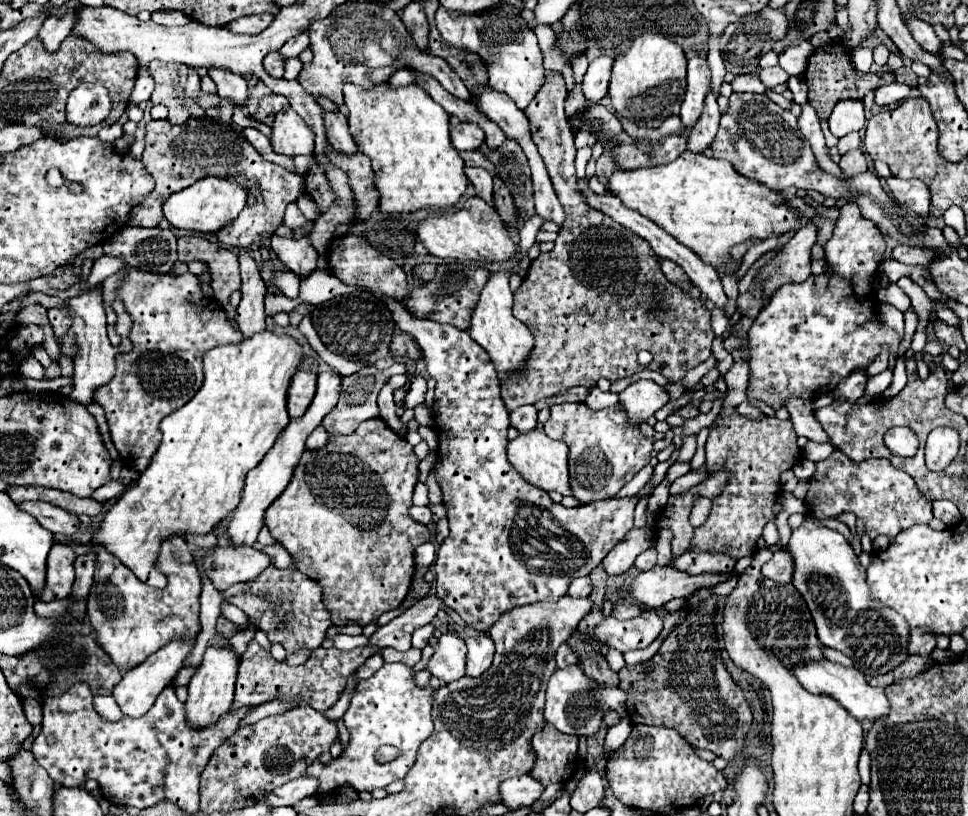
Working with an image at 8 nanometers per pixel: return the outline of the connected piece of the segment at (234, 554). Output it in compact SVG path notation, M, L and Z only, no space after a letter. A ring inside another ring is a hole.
M215 548L205 554L205 570L217 590L225 590L235 582L255 580L269 568L271 556L257 548Z

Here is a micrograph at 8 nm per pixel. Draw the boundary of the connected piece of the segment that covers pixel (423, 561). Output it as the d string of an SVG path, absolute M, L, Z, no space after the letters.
M425 542L415 548L415 562L417 562L417 566L431 566L435 562L433 542Z

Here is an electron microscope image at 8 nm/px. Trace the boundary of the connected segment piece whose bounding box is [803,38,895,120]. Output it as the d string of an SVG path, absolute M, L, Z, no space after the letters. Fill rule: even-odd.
M843 38L831 40L825 48L815 50L809 58L809 64L803 72L803 80L807 82L809 88L809 104L817 110L817 116L821 120L827 120L831 116L831 110L837 102L841 100L861 100L867 92L873 92L885 84L895 82L895 74L893 72L859 72L855 70L853 62L851 62L851 48L847 48Z

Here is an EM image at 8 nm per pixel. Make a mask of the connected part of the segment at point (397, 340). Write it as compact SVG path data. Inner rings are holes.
M395 336L391 342L391 354L395 356L409 356L409 358L421 358L419 346L411 336Z

